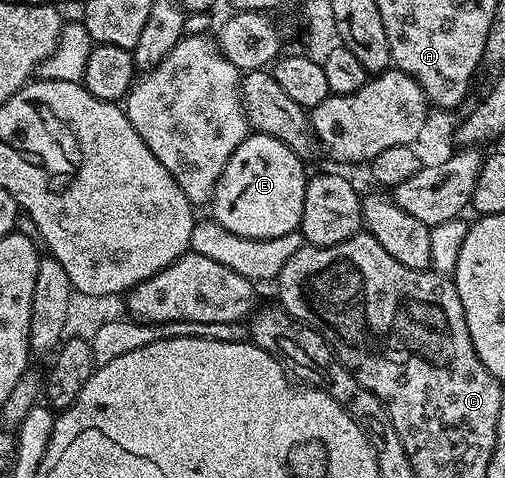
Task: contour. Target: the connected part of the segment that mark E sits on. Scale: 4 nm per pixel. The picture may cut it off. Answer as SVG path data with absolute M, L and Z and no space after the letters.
M266 132L246 135L228 158L228 166L224 166L224 174L214 187L213 219L224 230L244 238L280 238L280 234L299 231L308 179L308 172L302 168L304 161L284 142Z

